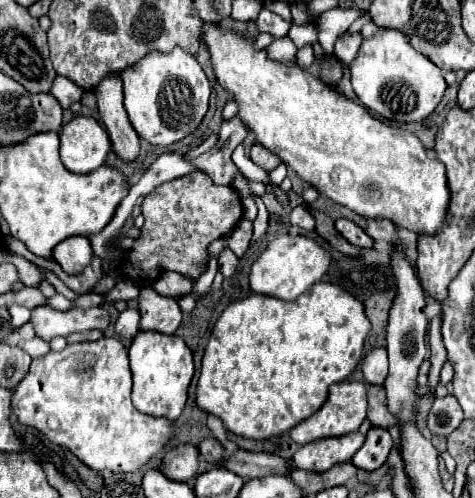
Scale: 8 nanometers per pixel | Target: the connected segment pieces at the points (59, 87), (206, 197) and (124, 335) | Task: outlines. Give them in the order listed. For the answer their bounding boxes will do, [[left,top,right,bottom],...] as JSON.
[[51,76,81,108],[119,172,243,288],[115,308,139,340]]

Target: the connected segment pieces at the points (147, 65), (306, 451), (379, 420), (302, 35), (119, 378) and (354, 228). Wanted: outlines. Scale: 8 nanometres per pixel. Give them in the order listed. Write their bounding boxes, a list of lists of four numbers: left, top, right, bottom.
[[121,48,209,146],[293,432,365,472],[367,384,399,430],[289,24,317,48],[11,338,175,474],[335,218,373,248]]

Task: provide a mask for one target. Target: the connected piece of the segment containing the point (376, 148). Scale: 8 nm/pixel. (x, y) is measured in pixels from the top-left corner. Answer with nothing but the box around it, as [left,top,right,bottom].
[205,24,449,236]

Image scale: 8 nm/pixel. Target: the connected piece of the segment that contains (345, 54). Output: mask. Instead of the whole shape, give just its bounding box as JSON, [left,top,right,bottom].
[335,32,361,66]

